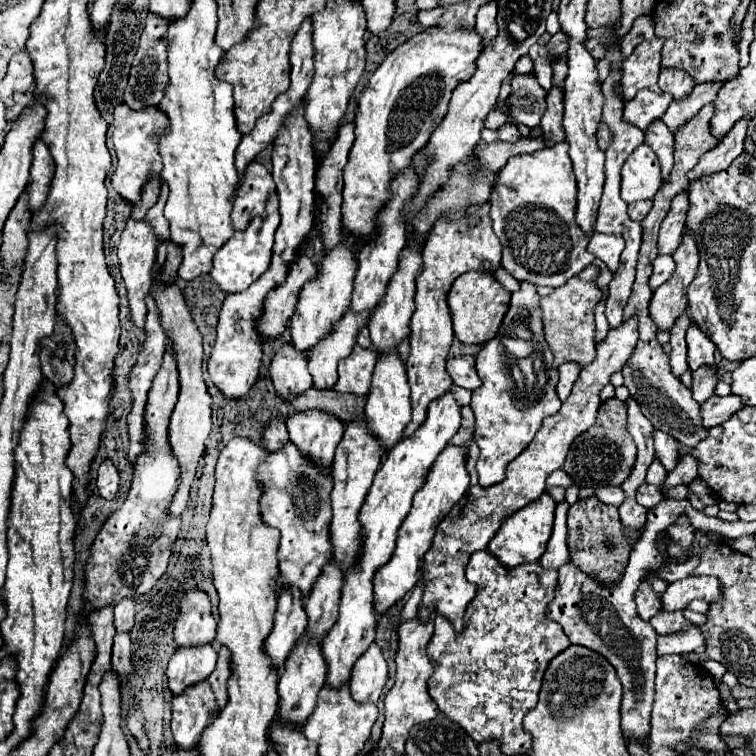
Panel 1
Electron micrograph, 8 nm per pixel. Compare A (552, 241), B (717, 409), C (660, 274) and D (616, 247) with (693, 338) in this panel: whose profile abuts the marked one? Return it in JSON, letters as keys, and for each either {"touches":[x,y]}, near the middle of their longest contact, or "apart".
{"A":"apart","B":"apart","C":"apart","D":"apart"}

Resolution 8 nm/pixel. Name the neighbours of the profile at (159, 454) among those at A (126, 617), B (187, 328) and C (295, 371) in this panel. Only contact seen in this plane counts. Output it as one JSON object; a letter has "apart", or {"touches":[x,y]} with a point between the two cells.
{"A":{"touches":[124,597]},"B":{"touches":[167,433]},"C":"apart"}

